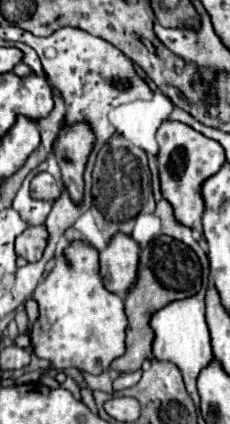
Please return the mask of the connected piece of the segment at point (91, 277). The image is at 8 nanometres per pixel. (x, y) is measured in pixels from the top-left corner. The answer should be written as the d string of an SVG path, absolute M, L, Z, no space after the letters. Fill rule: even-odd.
M72 240L58 256L52 272L34 290L40 306L38 324L32 326L30 340L38 358L50 360L54 370L78 368L82 372L100 374L110 362L124 354L126 314L118 294L106 290L100 278L98 250L82 240Z

